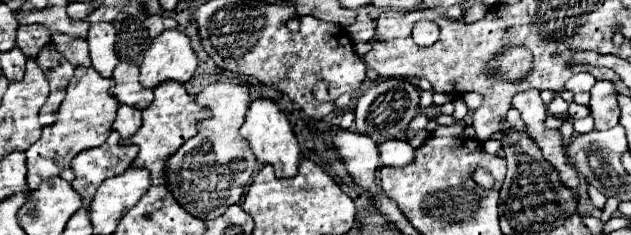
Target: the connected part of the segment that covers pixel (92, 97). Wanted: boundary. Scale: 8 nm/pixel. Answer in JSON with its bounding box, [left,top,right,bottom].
[27,65,119,191]

